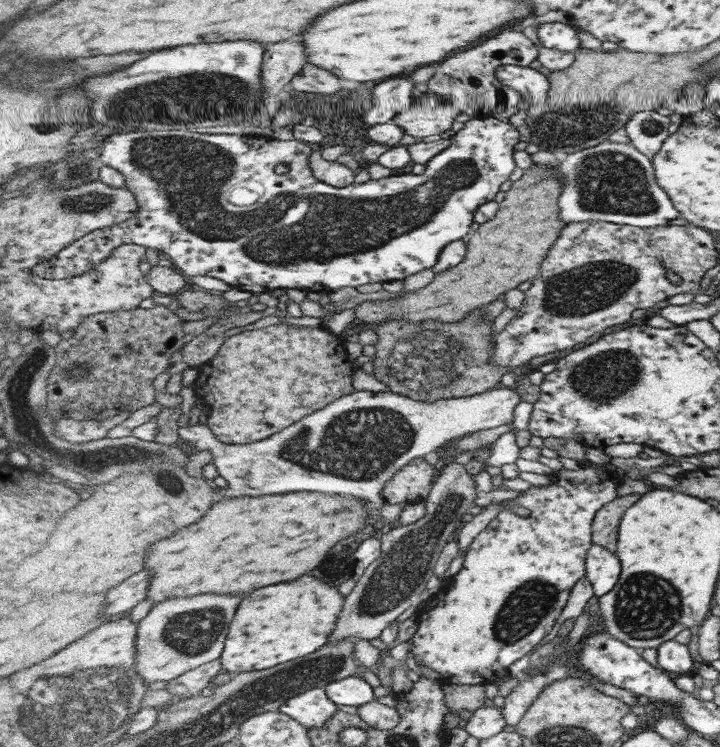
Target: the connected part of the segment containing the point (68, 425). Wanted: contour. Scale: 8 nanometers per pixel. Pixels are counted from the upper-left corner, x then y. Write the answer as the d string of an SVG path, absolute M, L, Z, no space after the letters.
M119 412L117 416L107 418L86 418L84 421L76 418L57 418L56 435L59 438L82 445L94 440L107 438L109 432L117 425L124 423L131 412Z

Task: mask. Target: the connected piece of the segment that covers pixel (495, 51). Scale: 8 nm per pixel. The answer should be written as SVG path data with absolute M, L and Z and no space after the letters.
M506 26L445 60L445 64L441 64L441 68L427 81L429 92L443 96L449 104L455 104L461 112L473 116L473 119L495 117L497 114L509 118L519 110L519 103L525 98L497 78L497 68L503 65L529 67L539 55L539 46L533 44L521 31L513 30L513 26Z

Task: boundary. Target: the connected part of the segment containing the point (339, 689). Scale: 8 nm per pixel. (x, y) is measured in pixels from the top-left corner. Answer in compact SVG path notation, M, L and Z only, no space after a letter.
M357 675L329 683L325 690L328 698L331 698L339 706L343 704L343 706L355 706L358 708L363 704L376 700L373 686Z

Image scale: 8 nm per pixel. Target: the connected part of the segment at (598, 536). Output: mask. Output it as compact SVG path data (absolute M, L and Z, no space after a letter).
M641 494L620 496L601 508L592 524L594 544L604 546L611 552L617 552L617 532L621 518L627 512L627 508L631 508L639 498Z

